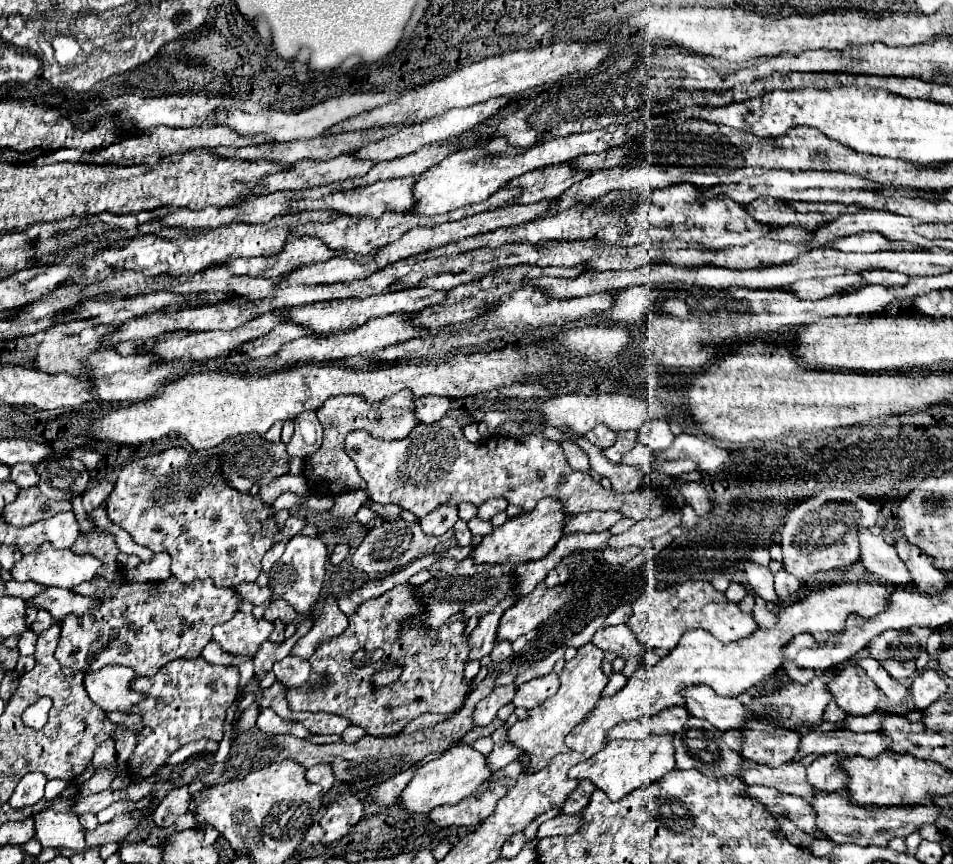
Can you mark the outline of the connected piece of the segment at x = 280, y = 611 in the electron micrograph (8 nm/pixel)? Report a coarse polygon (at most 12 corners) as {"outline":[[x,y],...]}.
{"outline":[[286,600],[270,602],[264,618],[294,622],[298,616]]}

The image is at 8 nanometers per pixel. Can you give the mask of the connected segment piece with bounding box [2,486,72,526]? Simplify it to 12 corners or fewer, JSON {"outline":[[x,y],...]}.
{"outline":[[38,486],[20,490],[2,516],[28,526],[68,510],[70,502],[52,502]]}

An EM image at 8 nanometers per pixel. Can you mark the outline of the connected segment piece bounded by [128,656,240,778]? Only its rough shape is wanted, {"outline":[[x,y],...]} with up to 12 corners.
{"outline":[[202,656],[138,676],[128,760],[150,776],[198,738],[220,742],[236,666]]}

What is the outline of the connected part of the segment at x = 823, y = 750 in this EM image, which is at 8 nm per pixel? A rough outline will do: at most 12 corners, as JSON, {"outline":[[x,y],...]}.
{"outline":[[850,730],[802,734],[806,754],[876,758],[890,748],[882,732]]}

